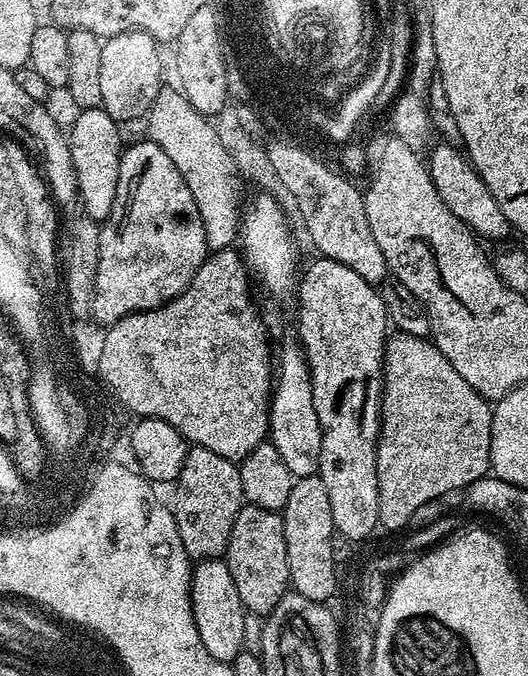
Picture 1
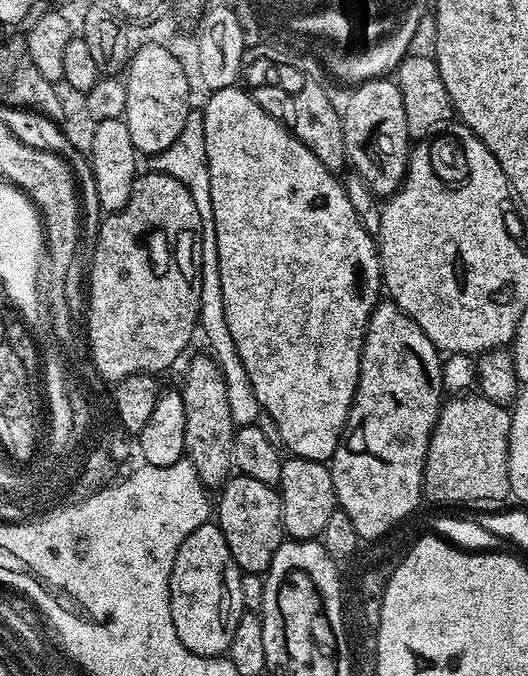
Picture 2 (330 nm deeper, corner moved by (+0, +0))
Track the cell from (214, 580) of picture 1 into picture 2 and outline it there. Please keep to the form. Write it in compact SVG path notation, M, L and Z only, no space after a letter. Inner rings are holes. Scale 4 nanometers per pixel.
M209 522L198 526L182 542L168 580L168 601L174 630L178 630L178 638L182 638L186 650L199 656L223 657L227 653L230 638L234 638L234 626L238 626L246 611L241 575L219 524Z

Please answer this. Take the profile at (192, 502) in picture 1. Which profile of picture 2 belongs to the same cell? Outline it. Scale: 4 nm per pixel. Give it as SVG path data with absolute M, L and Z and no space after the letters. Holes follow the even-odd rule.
M208 354L194 357L184 372L184 385L179 385L178 391L182 406L186 410L186 458L194 466L198 478L205 486L223 485L234 468L232 439L237 425L232 424L234 409L230 406L230 398L226 398L226 382L215 359Z

